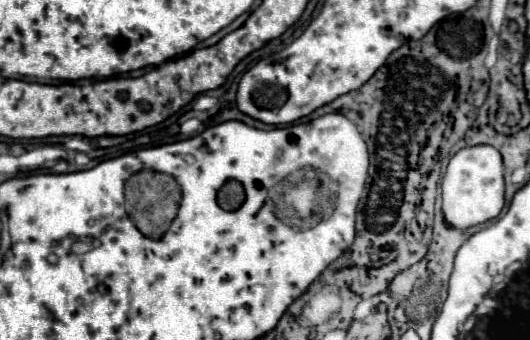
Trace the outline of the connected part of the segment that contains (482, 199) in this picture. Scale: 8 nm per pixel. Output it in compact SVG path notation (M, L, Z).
M472 146L456 152L442 180L442 212L452 228L470 228L496 218L504 206L504 176L502 156L494 146Z

